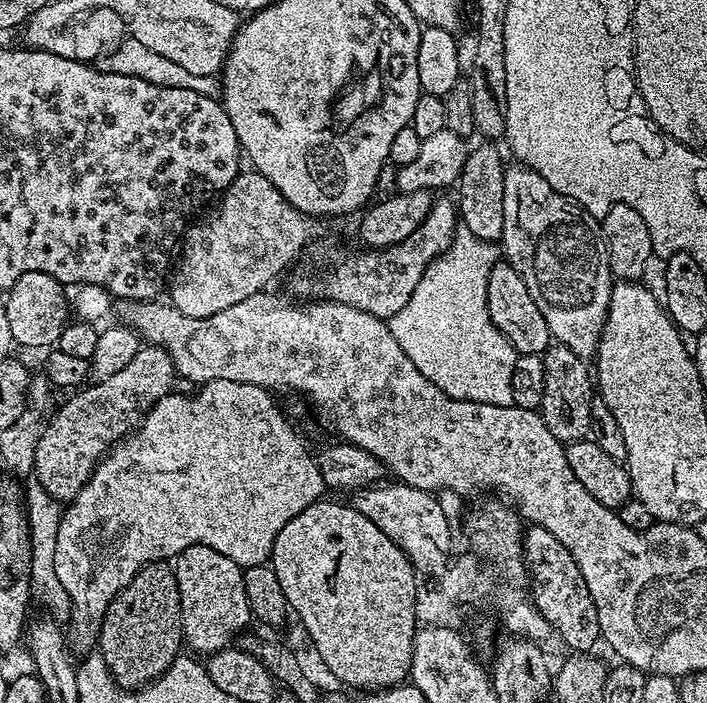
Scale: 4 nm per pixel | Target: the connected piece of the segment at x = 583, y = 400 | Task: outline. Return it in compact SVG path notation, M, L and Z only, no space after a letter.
M555 342L548 345L542 354L545 364L545 393L539 413L543 416L550 434L562 442L589 439L592 430L590 406L594 399L594 380L590 375L590 368L586 365L585 357L574 354L566 346Z

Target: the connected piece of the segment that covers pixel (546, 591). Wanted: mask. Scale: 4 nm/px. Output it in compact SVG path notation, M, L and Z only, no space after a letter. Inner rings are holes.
M529 527L524 534L523 563L528 563L528 572L532 575L532 592L530 599L536 609L550 622L553 633L572 648L573 653L588 654L597 643L601 643L598 626L598 610L594 606L594 598L590 598L590 590L586 590L586 578L582 578L582 570L578 570L578 562L570 558L570 550L550 534L550 530Z

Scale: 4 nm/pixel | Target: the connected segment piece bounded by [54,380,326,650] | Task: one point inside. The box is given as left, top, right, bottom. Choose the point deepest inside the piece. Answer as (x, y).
(223, 468)

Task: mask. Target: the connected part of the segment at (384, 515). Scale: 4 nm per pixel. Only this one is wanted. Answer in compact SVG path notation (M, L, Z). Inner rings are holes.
M391 482L357 489L351 496L350 506L370 519L391 541L406 554L412 568L424 577L439 578L450 563L450 528L437 497L430 492Z

